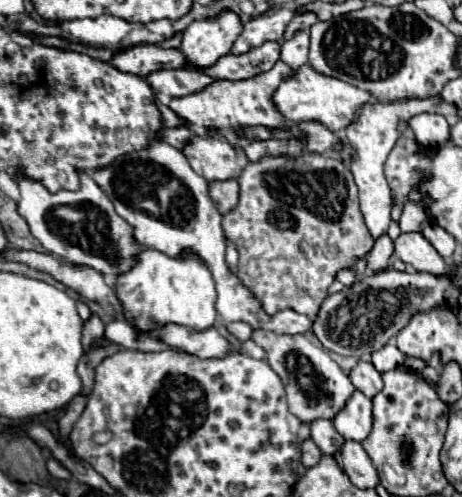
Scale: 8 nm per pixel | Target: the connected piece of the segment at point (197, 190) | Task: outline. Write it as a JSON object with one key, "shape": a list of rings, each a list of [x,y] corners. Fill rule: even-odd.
{"shape":[[[150,141],[148,147],[126,153],[112,165],[94,169],[92,179],[114,203],[118,215],[128,225],[132,225],[132,235],[138,245],[158,249],[170,257],[178,255],[182,249],[192,249],[208,263],[218,289],[216,311],[224,321],[244,321],[252,329],[270,329],[288,335],[310,335],[310,317],[292,309],[282,309],[274,315],[268,315],[262,309],[258,297],[238,279],[238,275],[228,269],[224,261],[226,243],[222,231],[222,215],[210,201],[208,181],[194,173],[194,169],[178,149],[170,147],[164,141]]]}

